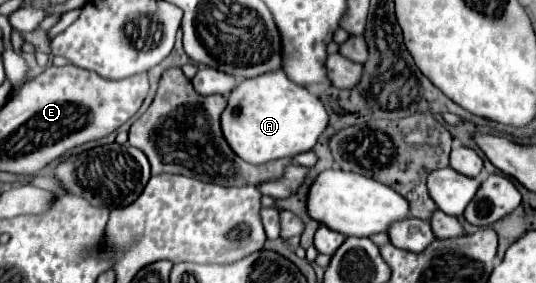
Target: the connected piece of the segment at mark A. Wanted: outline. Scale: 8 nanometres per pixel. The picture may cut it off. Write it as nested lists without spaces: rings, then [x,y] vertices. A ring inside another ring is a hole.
[[[278,69],[278,71],[270,71],[270,73],[264,73],[264,75],[258,75],[258,77],[252,77],[252,79],[242,81],[230,93],[228,107],[224,109],[220,123],[222,123],[224,139],[228,141],[230,149],[238,157],[242,157],[244,161],[258,165],[258,163],[268,163],[272,159],[294,157],[298,153],[310,151],[316,145],[320,133],[328,125],[328,113],[326,113],[322,101],[316,95],[312,95],[306,87],[290,81],[286,77],[286,73],[282,69]]]

